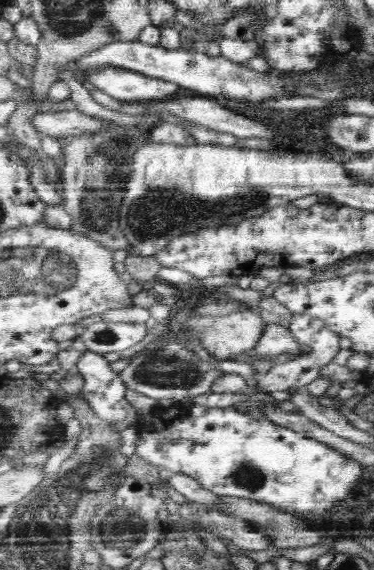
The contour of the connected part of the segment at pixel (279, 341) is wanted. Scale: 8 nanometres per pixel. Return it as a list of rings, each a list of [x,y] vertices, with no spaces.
[[[261,319],[261,335],[255,350],[260,355],[277,355],[277,353],[298,353],[298,344],[293,341],[285,325],[269,323]]]

